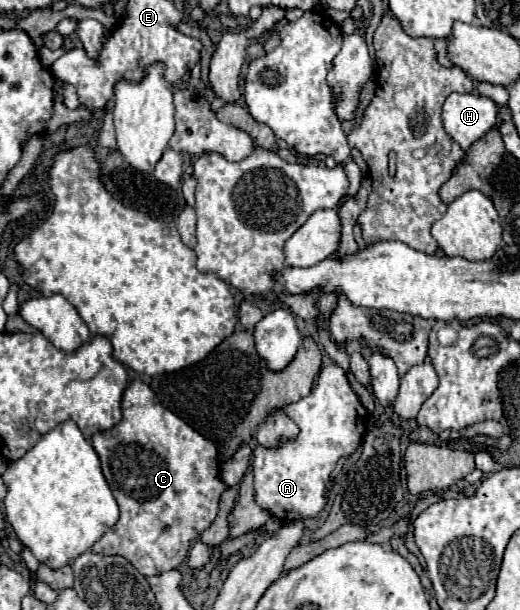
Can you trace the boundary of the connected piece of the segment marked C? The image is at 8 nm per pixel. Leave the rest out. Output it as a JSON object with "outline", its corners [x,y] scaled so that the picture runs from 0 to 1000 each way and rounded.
{"outline":[[[269,623],[250,626],[238,643],[235,692],[215,705],[181,711],[177,731],[192,748],[200,784],[208,787],[212,803],[231,830],[231,852],[177,895],[177,905],[238,911],[277,944],[342,931],[358,918],[369,889],[419,843],[419,820],[435,793],[419,780],[423,770],[415,731],[365,702],[350,685],[315,669],[300,646]]]}

